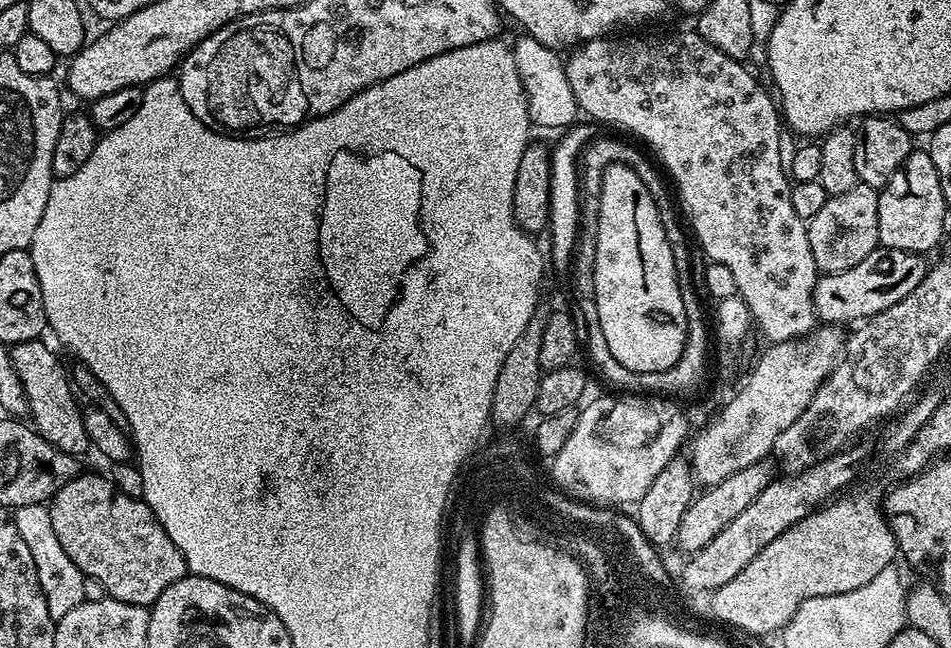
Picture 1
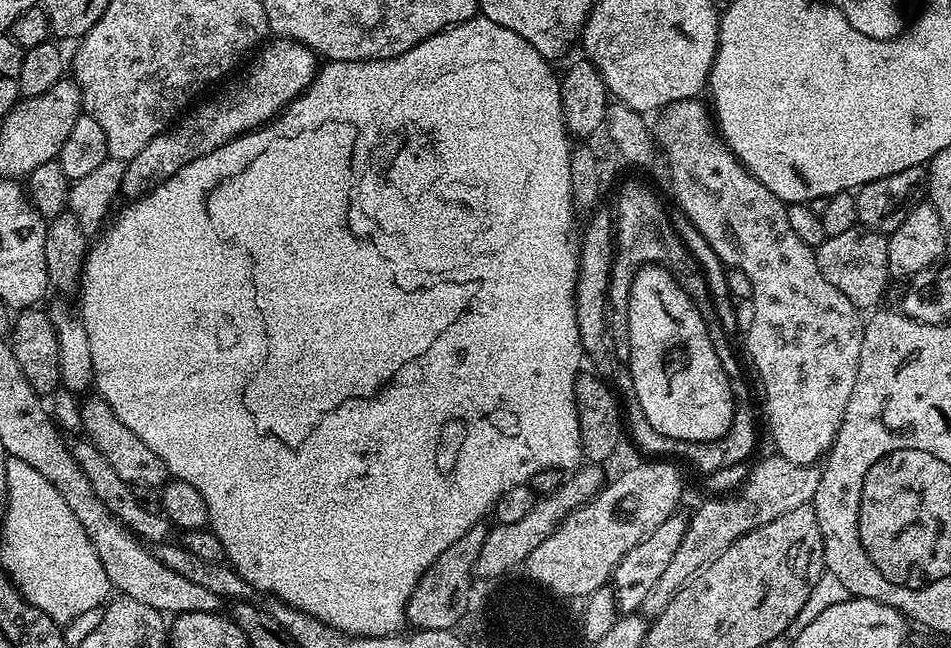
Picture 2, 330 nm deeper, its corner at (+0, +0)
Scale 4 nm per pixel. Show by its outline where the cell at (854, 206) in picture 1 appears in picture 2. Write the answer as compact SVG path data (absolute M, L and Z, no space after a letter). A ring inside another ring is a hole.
M857 226L842 234L828 236L820 248L815 249L818 270L830 286L842 290L857 310L872 310L884 296L884 287L890 283L888 275L888 236L873 228Z

